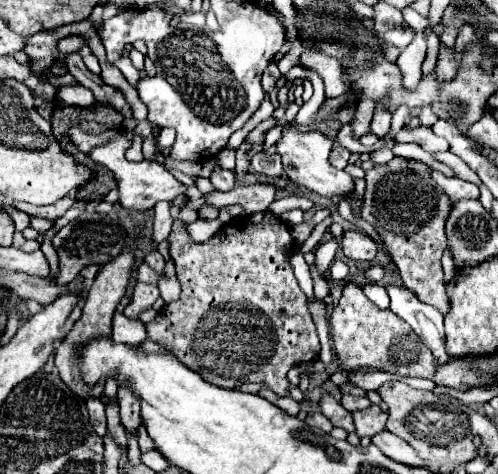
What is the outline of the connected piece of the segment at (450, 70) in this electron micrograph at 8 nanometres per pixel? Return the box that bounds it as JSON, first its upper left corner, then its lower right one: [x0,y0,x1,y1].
[434,44,462,84]

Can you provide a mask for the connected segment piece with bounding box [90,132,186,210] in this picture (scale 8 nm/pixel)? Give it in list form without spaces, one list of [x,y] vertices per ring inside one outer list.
[[[116,132],[116,136],[108,144],[96,146],[90,152],[92,160],[96,160],[98,164],[106,166],[114,174],[114,178],[118,182],[118,192],[120,192],[120,204],[124,208],[130,208],[130,210],[148,210],[148,208],[154,208],[156,202],[160,202],[160,200],[172,202],[176,196],[184,196],[184,200],[186,200],[186,192],[184,192],[182,184],[160,162],[156,162],[156,160],[128,162],[124,158],[124,152],[130,146],[132,146],[132,140],[126,138],[124,132]]]

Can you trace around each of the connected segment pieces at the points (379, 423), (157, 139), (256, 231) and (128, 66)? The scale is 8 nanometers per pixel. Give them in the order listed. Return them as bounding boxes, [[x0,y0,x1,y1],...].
[[354,404,388,438],[154,128,174,154],[146,210,320,396],[113,56,141,86]]

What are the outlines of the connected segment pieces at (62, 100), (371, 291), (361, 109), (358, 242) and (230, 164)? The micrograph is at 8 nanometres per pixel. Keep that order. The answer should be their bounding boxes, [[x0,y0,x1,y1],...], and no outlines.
[[56,84,96,108],[363,284,390,309],[352,100,374,138],[342,230,378,262],[217,146,236,173]]

